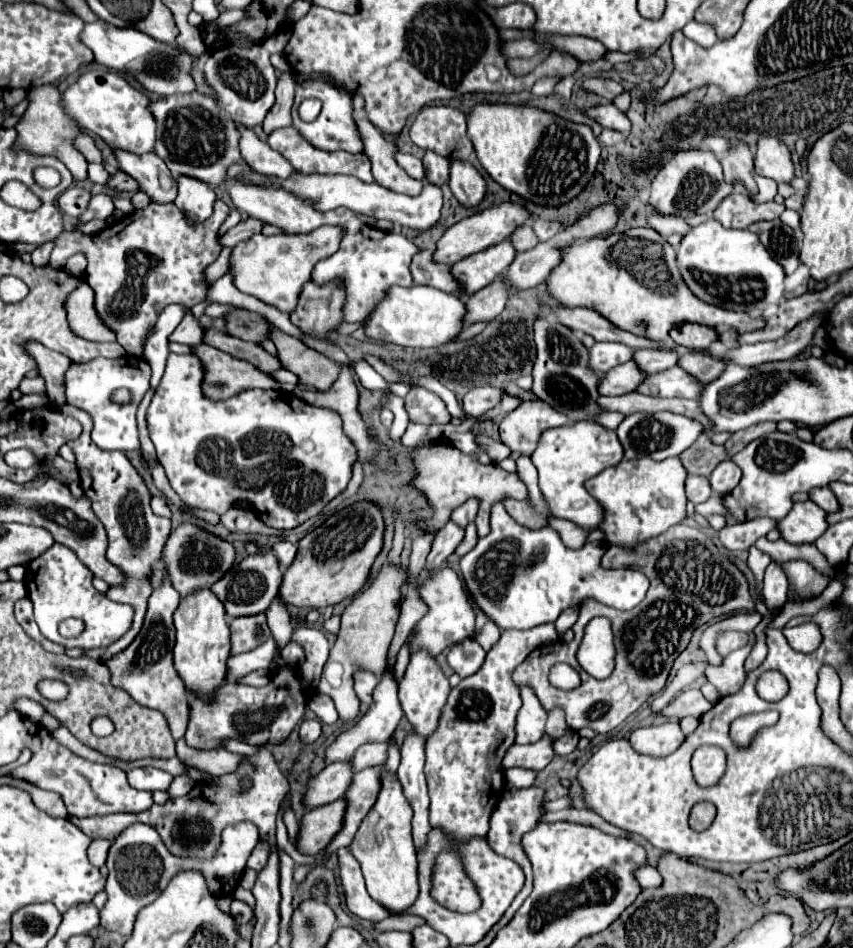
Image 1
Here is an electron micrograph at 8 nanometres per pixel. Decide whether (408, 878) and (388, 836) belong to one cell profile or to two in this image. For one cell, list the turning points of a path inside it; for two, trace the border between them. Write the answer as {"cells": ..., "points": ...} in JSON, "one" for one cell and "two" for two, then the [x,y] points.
{"cells":"one","points":[[387,859]]}

